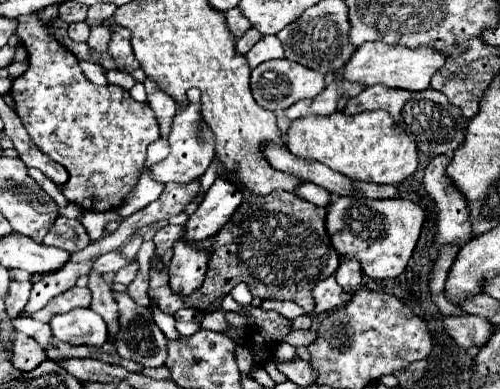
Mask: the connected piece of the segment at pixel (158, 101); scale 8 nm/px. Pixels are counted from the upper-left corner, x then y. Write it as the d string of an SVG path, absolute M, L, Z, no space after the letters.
M151 77L145 79L145 89L147 89L147 103L157 115L161 137L167 137L171 131L171 119L177 111L177 103L163 89L159 89L157 81L153 81Z

